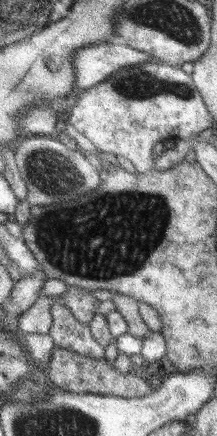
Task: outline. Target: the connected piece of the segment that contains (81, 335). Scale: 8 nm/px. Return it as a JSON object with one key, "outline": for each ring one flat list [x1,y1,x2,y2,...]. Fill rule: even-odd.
{"outline":[[51,305,52,324,48,335,56,347,61,347,78,355,104,359,105,347,99,345,91,335,89,324,79,322,66,305]]}

